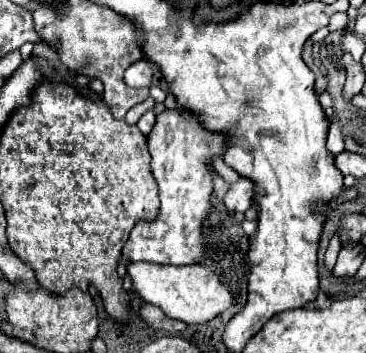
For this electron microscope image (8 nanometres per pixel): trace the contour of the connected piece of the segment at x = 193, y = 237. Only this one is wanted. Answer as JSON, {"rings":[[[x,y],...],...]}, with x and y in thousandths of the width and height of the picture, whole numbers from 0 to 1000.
{"rings":[[[451,306],[429,323],[423,357],[402,385],[413,431],[413,487],[434,521],[434,606],[423,623],[380,623],[358,652],[336,731],[402,737],[429,748],[522,754],[555,731],[555,629],[577,601],[582,555],[582,448],[615,442],[626,385],[615,374],[566,368],[538,329],[500,306]]]}

